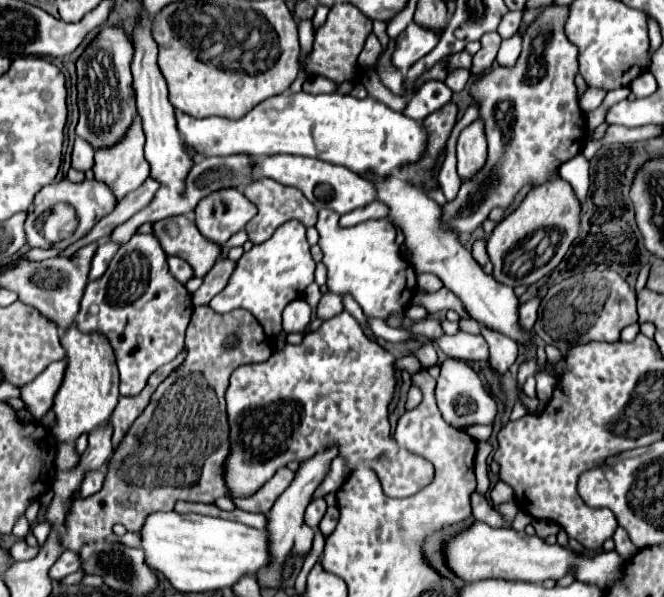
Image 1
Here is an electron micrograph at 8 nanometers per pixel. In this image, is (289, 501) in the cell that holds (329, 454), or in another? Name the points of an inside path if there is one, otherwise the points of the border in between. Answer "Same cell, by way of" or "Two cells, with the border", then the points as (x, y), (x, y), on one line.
Same cell, by way of (297, 488)

